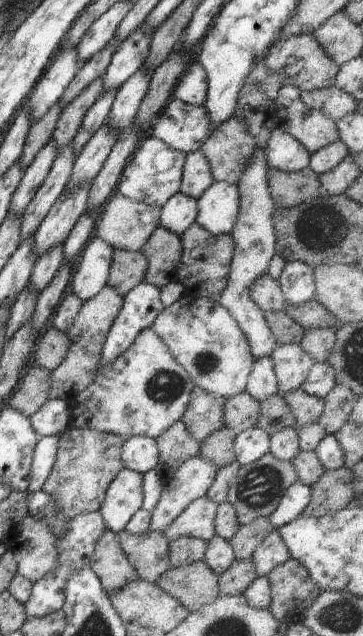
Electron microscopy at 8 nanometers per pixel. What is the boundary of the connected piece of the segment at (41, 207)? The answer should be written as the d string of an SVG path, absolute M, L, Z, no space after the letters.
M72 143L64 149L60 149L57 153L44 183L38 188L38 191L34 194L34 199L30 201L23 213L19 241L24 241L30 235L35 234L38 226L42 223L44 217L48 215L48 211L52 209L52 205L56 203L56 199L60 197L66 184L70 181L76 158Z

